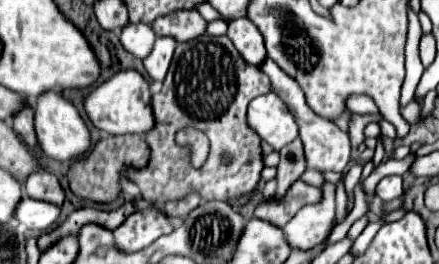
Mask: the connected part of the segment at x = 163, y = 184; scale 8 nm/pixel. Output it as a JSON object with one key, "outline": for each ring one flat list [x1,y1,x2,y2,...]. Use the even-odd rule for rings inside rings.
{"outline":[[202,34,176,44,164,86,152,96,156,126,146,134,152,150,150,162,142,170,130,170,128,180,140,184,146,200,168,202,198,192,202,200,238,200,248,196,260,180,264,168,260,136,246,124,246,108,252,98,270,92,270,80,252,64,242,60,228,36],[182,128,202,130,210,138,210,154,202,168,194,168,188,150,176,146,174,136]]}

